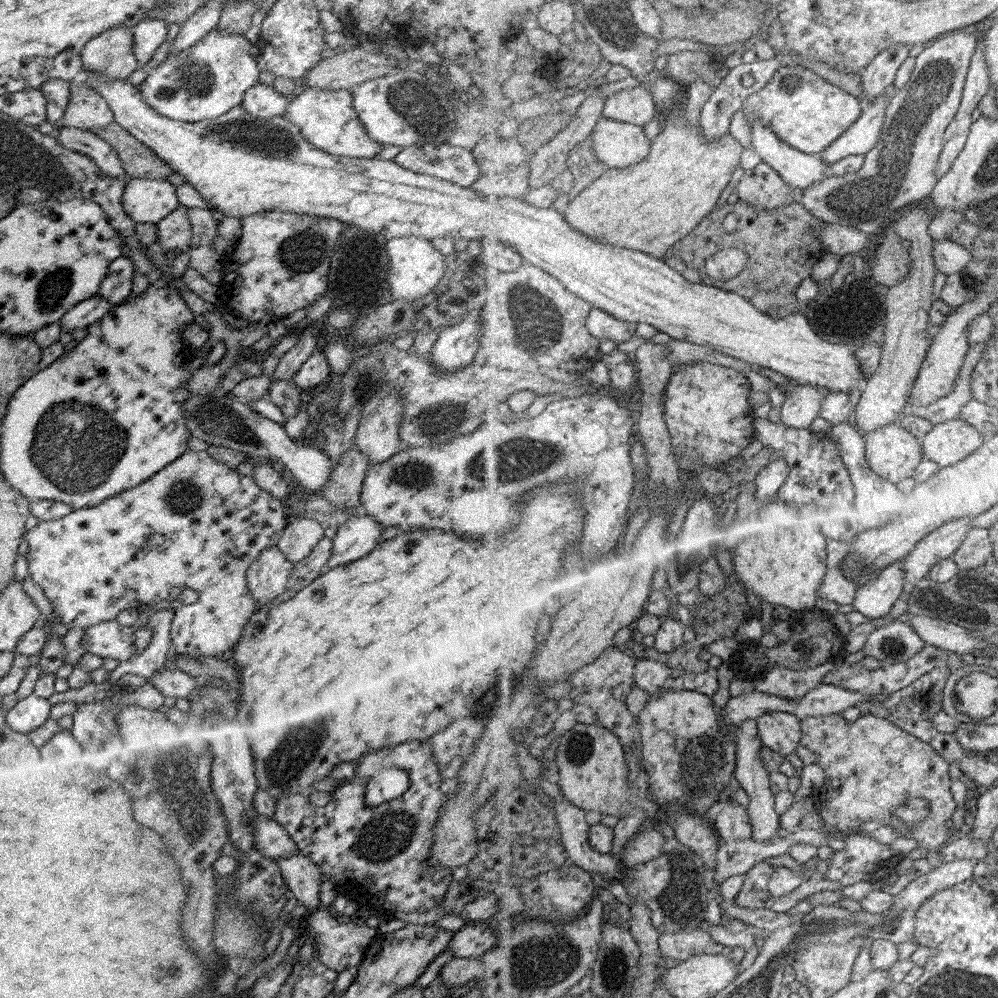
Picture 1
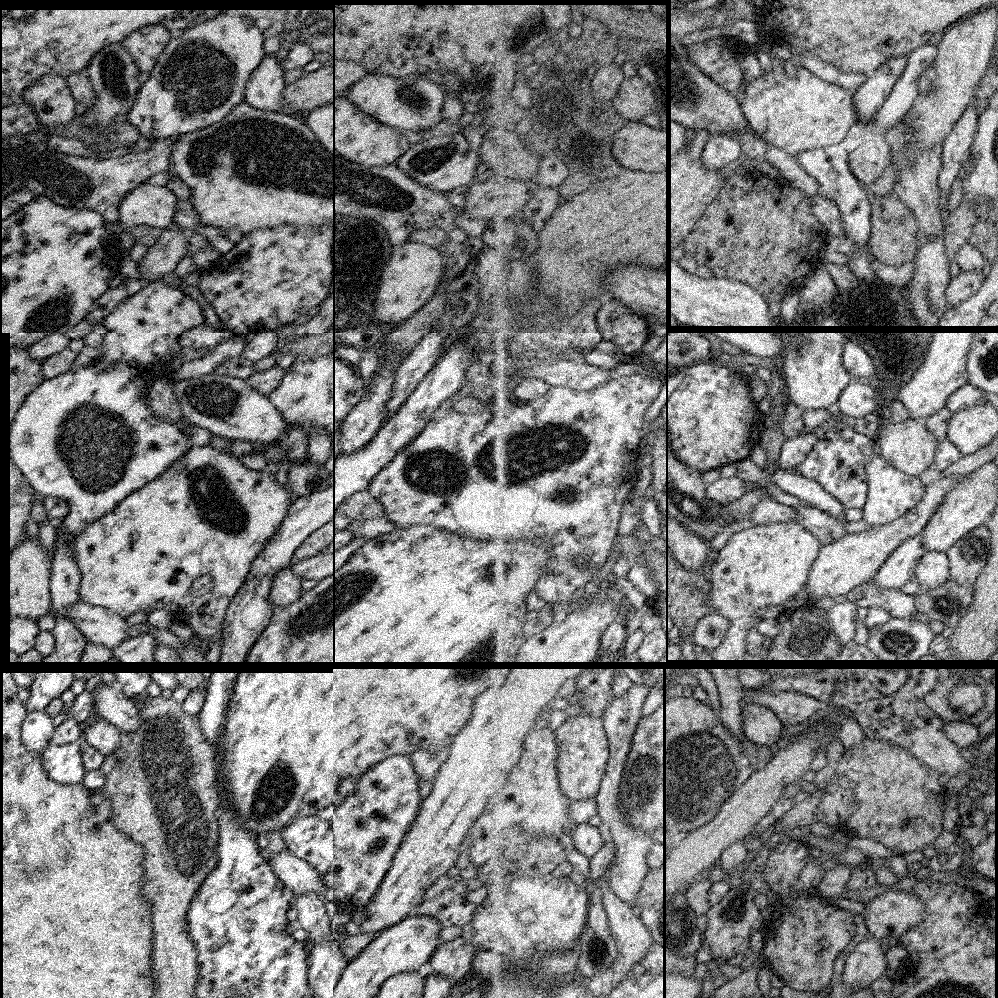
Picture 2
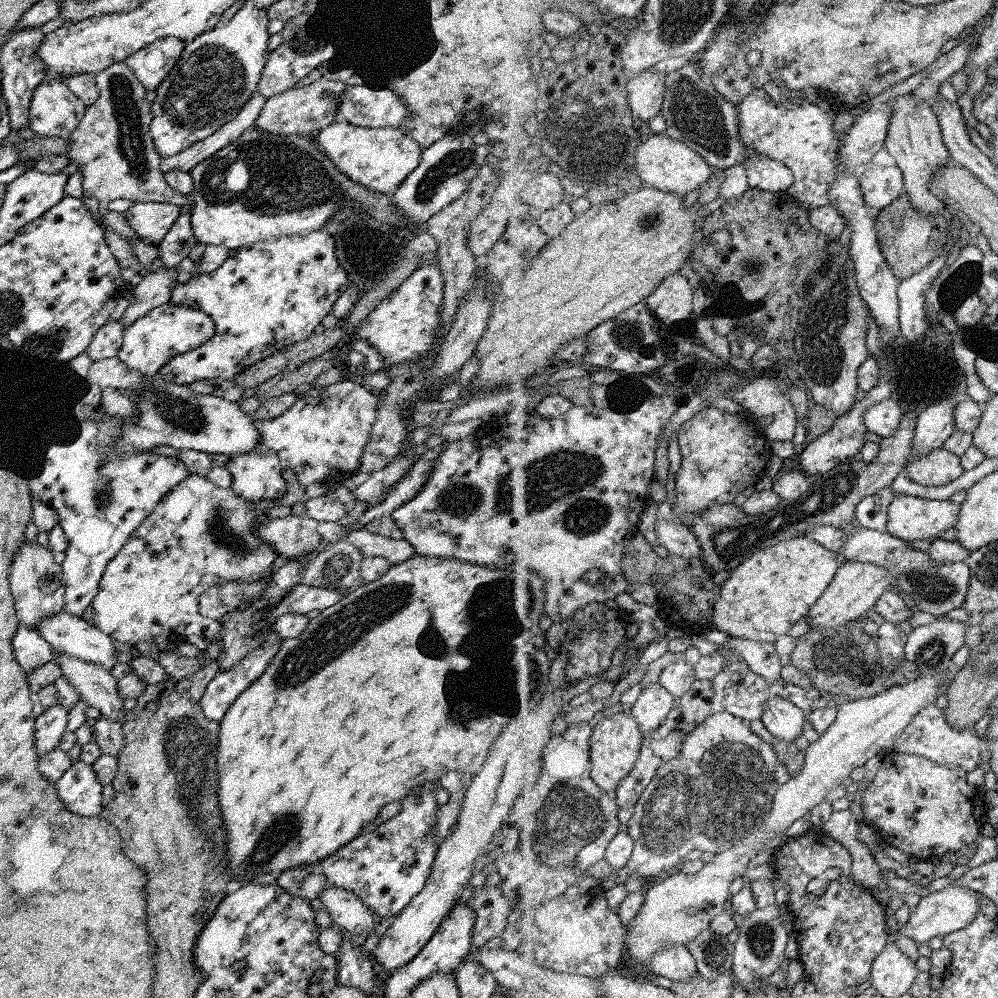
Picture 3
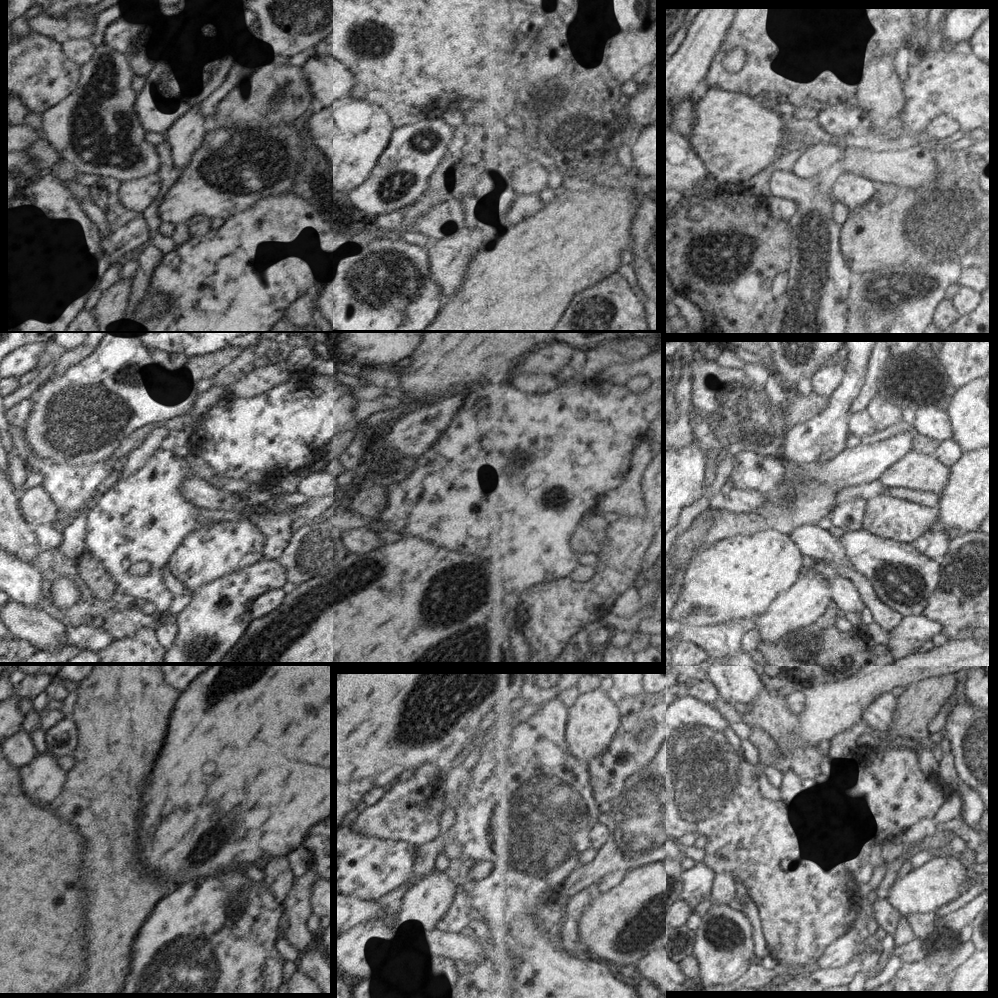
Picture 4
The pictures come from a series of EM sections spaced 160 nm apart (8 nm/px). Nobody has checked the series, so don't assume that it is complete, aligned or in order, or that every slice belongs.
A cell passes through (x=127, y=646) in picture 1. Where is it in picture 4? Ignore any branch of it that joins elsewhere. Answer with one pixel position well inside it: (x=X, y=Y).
(x=19, y=582)

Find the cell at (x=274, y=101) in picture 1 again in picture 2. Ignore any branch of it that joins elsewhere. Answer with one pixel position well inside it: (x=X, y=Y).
(x=264, y=91)

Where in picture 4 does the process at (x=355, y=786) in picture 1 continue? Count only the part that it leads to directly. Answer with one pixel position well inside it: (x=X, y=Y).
(x=357, y=866)

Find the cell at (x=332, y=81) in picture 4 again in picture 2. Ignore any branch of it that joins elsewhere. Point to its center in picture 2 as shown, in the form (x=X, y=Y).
(x=409, y=104)

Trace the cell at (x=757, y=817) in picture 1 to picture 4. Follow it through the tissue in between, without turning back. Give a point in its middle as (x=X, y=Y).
(x=737, y=578)

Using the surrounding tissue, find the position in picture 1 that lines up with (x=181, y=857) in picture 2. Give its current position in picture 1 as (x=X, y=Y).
(x=185, y=848)

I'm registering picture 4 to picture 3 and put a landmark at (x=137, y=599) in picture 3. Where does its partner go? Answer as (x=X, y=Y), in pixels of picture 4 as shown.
(x=113, y=569)

